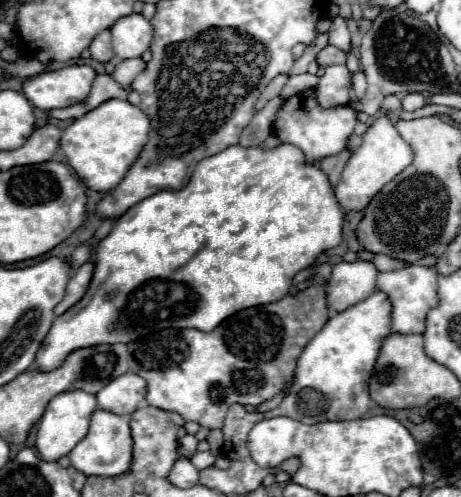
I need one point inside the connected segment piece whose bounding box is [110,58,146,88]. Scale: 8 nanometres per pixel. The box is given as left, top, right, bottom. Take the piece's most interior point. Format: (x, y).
(127, 70)

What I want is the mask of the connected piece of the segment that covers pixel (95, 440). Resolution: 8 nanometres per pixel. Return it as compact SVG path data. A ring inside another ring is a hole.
M96 410L92 414L92 420L90 420L90 430L86 434L86 438L82 438L74 450L68 454L70 458L70 464L86 474L86 476L118 476L118 474L124 474L124 470L128 470L128 462L132 460L132 436L130 436L130 416L118 416L118 414L112 414L112 412L106 412L106 410Z

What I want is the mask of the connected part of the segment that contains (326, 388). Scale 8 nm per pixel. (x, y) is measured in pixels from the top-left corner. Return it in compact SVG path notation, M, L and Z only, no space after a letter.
M376 290L366 300L332 316L326 326L302 350L296 366L292 394L286 396L278 408L266 414L286 414L300 420L310 414L310 424L324 420L356 420L362 418L372 400L368 398L368 380L376 364L382 340L392 332L390 328L392 304L388 296Z

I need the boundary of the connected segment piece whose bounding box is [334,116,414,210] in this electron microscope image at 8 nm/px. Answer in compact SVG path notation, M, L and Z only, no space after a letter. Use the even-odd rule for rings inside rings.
M388 116L376 118L372 126L368 126L368 130L364 132L362 144L348 158L344 172L340 176L340 182L334 188L338 202L346 210L364 210L366 204L382 190L384 184L388 184L396 174L400 174L406 166L412 164L412 158L414 158L414 152L398 134L396 124Z

